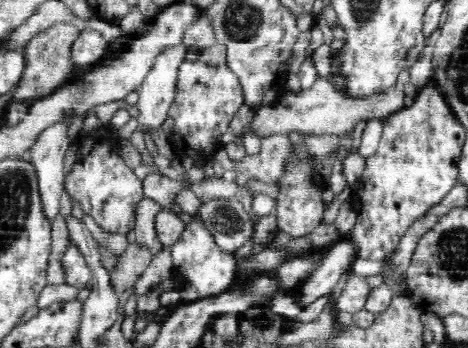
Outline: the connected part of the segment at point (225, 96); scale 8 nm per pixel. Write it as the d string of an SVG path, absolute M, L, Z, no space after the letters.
M197 60L184 61L180 68L176 98L168 111L166 129L174 132L186 146L210 152L216 146L218 136L230 128L234 114L244 104L240 81L227 65L214 68Z

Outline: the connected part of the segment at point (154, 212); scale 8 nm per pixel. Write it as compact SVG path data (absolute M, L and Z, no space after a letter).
M146 195L136 204L134 232L136 242L146 245L152 249L152 255L156 256L163 245L157 236L156 219L166 208L162 208L162 203L148 198Z

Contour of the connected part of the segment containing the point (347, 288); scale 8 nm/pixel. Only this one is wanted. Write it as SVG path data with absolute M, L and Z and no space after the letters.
M351 272L337 299L337 311L347 311L354 314L365 309L368 297L373 290L366 276L358 276L358 274Z

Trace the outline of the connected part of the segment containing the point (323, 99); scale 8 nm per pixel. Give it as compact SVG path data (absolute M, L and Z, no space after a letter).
M318 76L310 88L302 89L293 97L289 107L274 106L255 112L253 129L262 137L265 133L282 132L286 135L291 129L302 132L344 132L362 119L378 118L384 122L390 115L406 107L406 88L394 85L386 93L372 95L366 99L348 99L332 87L328 78Z

